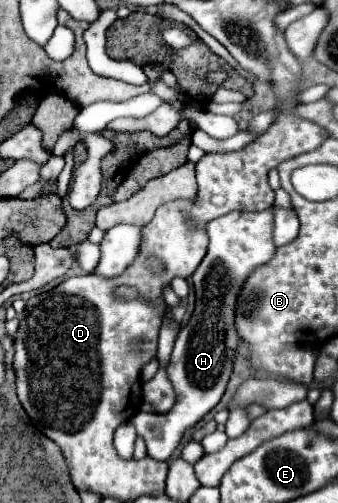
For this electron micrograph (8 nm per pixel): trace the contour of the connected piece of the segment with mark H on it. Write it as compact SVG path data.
M271 210L231 212L209 222L207 232L207 256L191 276L197 296L195 312L189 324L179 330L171 360L167 364L167 378L175 388L175 404L165 414L141 412L131 418L137 436L145 440L147 454L155 460L169 460L173 450L179 446L185 430L195 426L221 400L233 370L233 346L239 344L239 336L233 326L237 294L255 266L269 262L275 252Z

